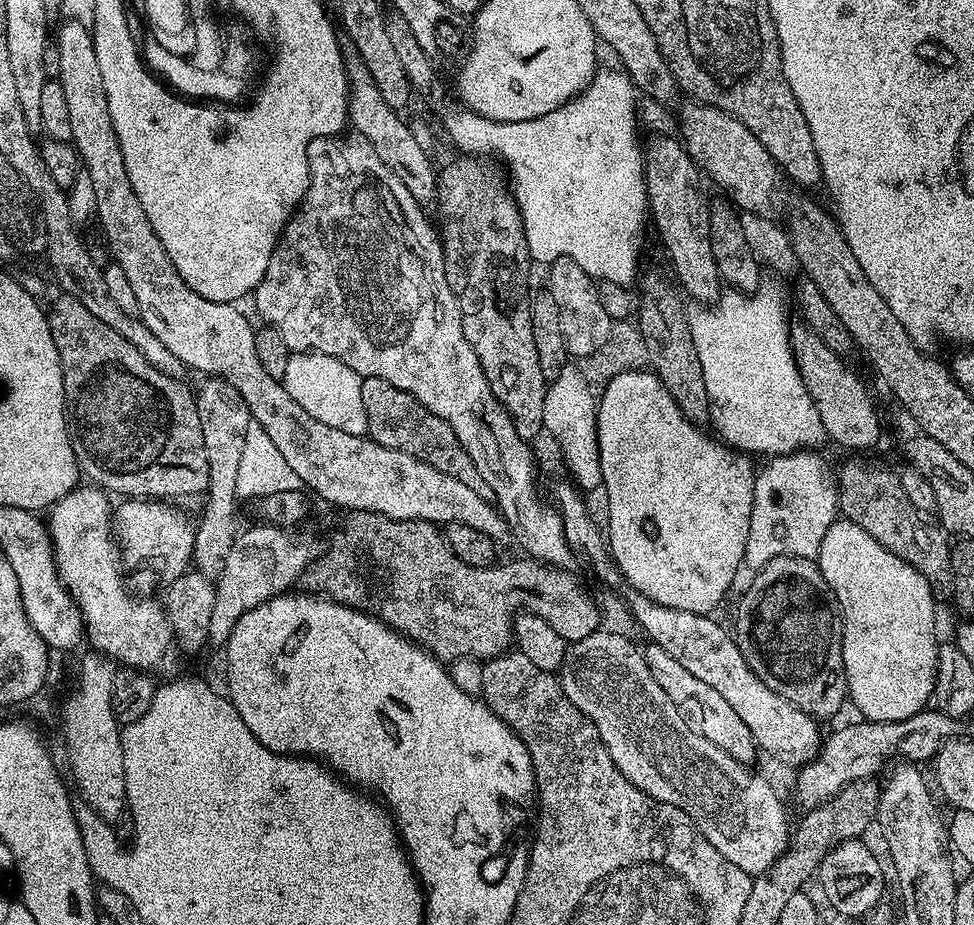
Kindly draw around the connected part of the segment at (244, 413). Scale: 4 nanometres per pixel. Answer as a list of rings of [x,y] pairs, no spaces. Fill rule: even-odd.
[[[208,378],[205,384],[195,389],[194,397],[198,410],[198,422],[202,422],[202,442],[206,446],[206,466],[208,467],[208,491],[203,497],[204,513],[200,524],[195,525],[196,537],[192,551],[195,571],[210,581],[217,581],[225,569],[226,558],[238,535],[236,528],[236,479],[242,459],[242,446],[246,446],[246,430],[253,423],[248,407],[227,382],[219,378]]]

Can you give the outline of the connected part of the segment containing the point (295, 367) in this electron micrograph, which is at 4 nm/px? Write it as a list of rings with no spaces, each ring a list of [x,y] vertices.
[[[293,352],[290,362],[286,362],[282,383],[290,398],[298,402],[306,414],[318,418],[318,422],[326,422],[326,426],[334,426],[334,430],[346,430],[346,434],[367,433],[366,412],[362,410],[362,378],[338,358],[317,352]]]

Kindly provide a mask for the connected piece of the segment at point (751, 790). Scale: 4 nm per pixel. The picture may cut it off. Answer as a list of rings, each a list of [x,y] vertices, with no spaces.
[[[601,630],[581,640],[571,641],[568,644],[568,653],[564,655],[564,661],[558,670],[558,679],[562,690],[566,694],[566,698],[582,715],[590,718],[590,722],[594,722],[594,726],[610,754],[610,758],[614,762],[614,766],[618,766],[620,773],[634,786],[638,786],[638,790],[642,790],[650,798],[654,798],[663,804],[674,806],[687,814],[694,822],[694,826],[698,826],[698,830],[704,835],[706,842],[710,842],[710,846],[714,846],[714,850],[718,850],[718,854],[722,854],[722,858],[727,858],[727,860],[734,862],[734,866],[738,866],[738,870],[746,870],[749,876],[755,878],[760,873],[766,871],[788,849],[790,843],[790,824],[788,828],[788,816],[784,813],[784,804],[780,801],[779,794],[762,777],[755,776],[752,773],[753,769],[749,765],[730,758],[730,754],[726,754],[726,750],[722,750],[714,742],[702,738],[702,734],[698,734],[685,722],[678,710],[678,706],[674,706],[674,702],[670,702],[669,696],[666,695],[666,690],[662,690],[662,686],[658,686],[658,682],[650,674],[650,668],[646,666],[643,651],[639,647],[635,648],[622,633]]]

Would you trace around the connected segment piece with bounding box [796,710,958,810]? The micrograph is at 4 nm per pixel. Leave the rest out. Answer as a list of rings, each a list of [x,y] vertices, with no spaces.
[[[925,710],[899,722],[859,722],[844,724],[822,740],[822,751],[815,760],[803,765],[796,776],[800,785],[796,788],[796,800],[801,809],[817,808],[832,800],[848,784],[855,780],[866,780],[875,777],[884,756],[896,756],[908,762],[931,761],[936,751],[957,735],[957,721],[939,710]]]

